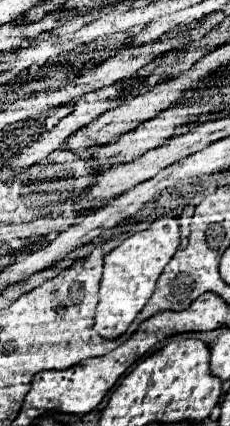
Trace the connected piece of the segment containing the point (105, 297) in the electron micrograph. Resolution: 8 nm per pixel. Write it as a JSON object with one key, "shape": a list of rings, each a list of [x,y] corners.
{"shape":[[[159,216],[151,222],[147,230],[135,232],[133,236],[125,238],[121,246],[111,250],[103,258],[103,278],[99,286],[99,304],[95,312],[95,330],[103,338],[117,338],[121,336],[141,308],[147,304],[149,296],[155,290],[155,282],[163,272],[165,264],[171,260],[179,246],[179,222],[171,216]]]}

